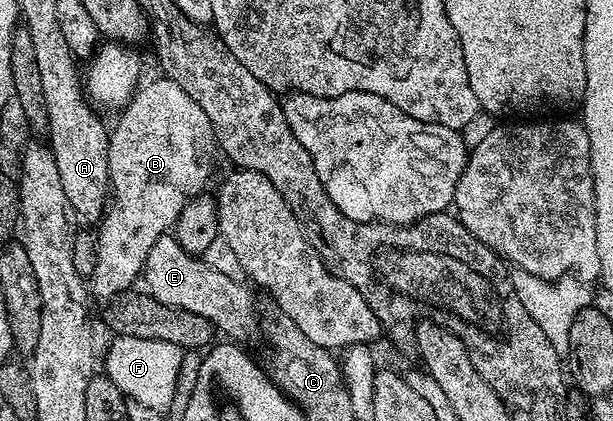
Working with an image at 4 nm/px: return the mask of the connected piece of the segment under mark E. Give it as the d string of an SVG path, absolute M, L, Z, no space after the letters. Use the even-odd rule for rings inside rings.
M166 235L155 239L145 260L143 285L159 303L203 315L214 330L221 332L222 329L229 336L226 338L234 342L246 343L253 336L258 336L259 316L253 306L253 297L249 294L250 286L223 275L223 271L215 271L200 256L183 251L176 236Z

